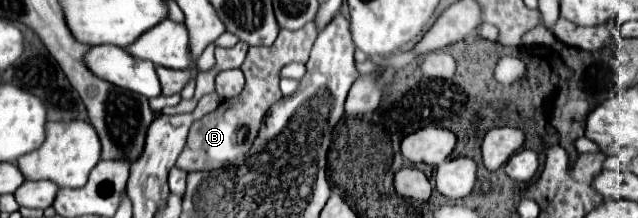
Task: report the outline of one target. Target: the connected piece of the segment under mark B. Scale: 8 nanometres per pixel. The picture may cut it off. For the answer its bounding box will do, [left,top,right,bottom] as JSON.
[175,22,317,170]

